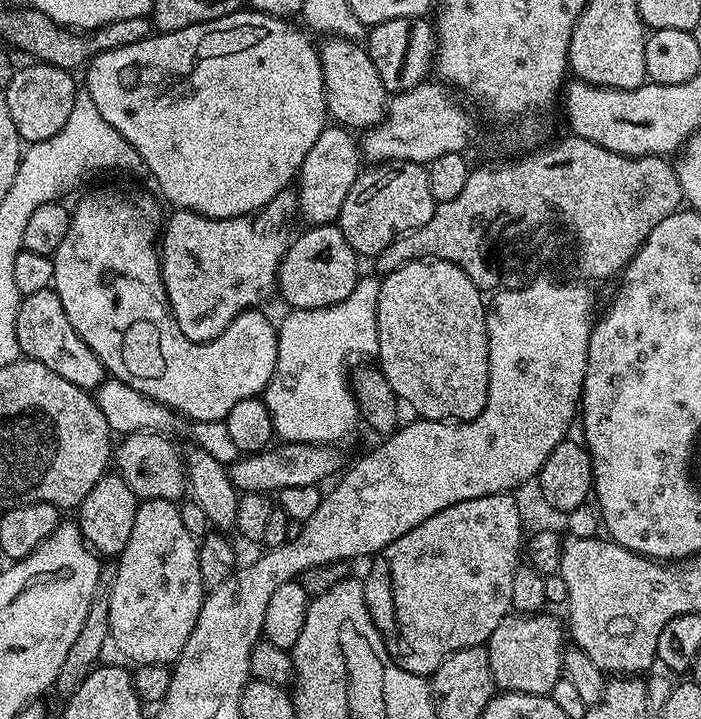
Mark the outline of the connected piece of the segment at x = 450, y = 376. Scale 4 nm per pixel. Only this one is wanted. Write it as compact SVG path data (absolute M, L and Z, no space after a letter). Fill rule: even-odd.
M412 260L403 264L398 270L387 273L380 280L380 292L377 294L377 346L378 367L384 373L386 382L394 390L394 394L416 411L417 417L425 420L443 420L445 422L470 422L482 410L488 401L488 378L490 365L488 362L488 318L486 315L486 300L483 300L481 289L468 277L461 268L451 264L449 260Z

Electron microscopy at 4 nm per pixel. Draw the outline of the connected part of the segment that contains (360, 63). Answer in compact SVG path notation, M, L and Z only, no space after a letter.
M328 38L323 42L318 51L331 119L349 130L375 128L384 119L390 93L385 90L382 78L378 78L378 70L374 70L367 47L343 38Z

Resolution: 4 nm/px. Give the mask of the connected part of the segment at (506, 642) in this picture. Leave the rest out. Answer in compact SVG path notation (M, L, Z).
M510 614L498 622L487 642L490 674L497 689L506 692L525 692L531 696L547 696L554 690L554 682L562 678L566 628L549 614L525 616Z

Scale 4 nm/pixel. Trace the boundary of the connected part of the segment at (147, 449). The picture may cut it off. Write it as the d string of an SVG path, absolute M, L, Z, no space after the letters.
M129 432L124 440L115 445L114 468L119 476L124 479L134 490L137 501L142 500L170 500L180 502L185 499L188 487L186 464L176 453L176 448L171 444L169 437L162 432Z

